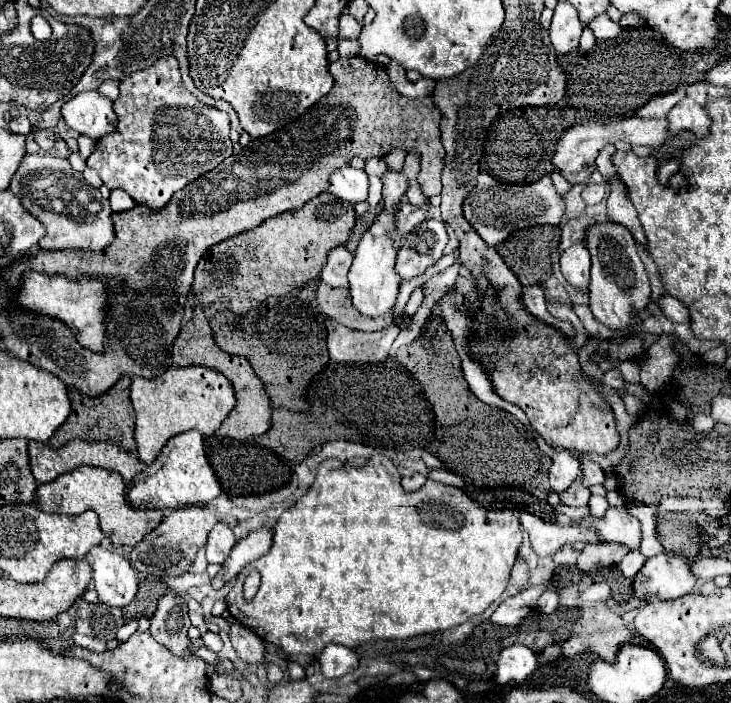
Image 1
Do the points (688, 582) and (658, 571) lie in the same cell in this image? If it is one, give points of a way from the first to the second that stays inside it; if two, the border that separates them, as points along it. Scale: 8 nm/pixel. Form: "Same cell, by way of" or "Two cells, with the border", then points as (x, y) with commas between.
Same cell, by way of (673, 583)

